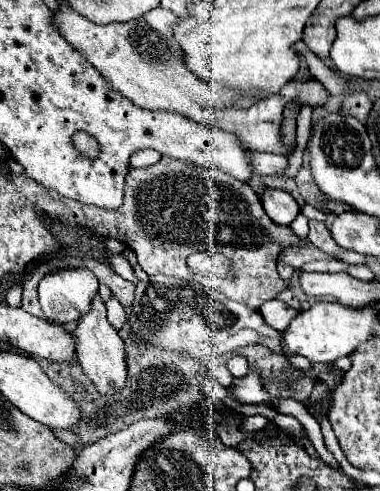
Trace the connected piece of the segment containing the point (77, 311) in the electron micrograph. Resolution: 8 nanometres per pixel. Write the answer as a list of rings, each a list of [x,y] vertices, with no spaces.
[[[85,267],[57,269],[39,281],[39,303],[47,319],[75,321],[89,311],[97,287],[97,277]]]

